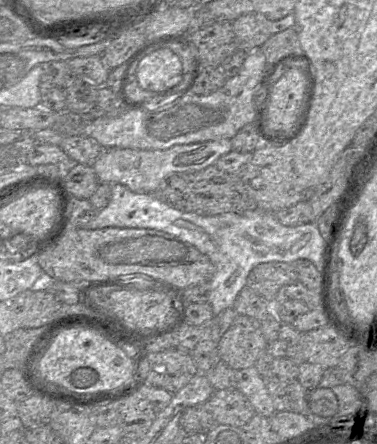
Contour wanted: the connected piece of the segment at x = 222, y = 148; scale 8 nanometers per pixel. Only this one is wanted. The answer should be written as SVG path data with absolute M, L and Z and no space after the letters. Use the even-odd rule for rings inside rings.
M231 139L210 140L175 145L166 150L129 148L105 149L92 165L99 183L122 184L136 193L156 193L160 185L176 173L196 172L216 164L223 155L233 150Z

